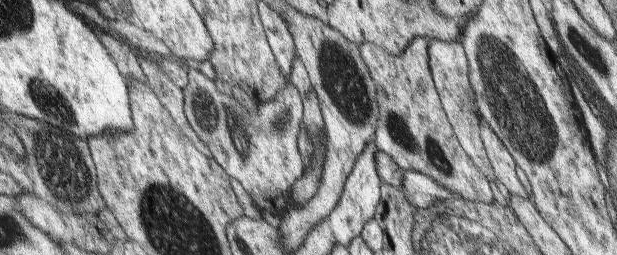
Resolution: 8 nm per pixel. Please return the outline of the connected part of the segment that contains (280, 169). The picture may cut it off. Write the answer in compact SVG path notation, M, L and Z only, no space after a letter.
M189 69L188 76L190 82L184 90L188 119L211 150L211 156L223 166L229 177L241 184L261 210L283 215L293 200L292 188L306 171L298 145L304 122L305 96L289 82L276 99L260 102L260 111L256 115L237 102L233 93L219 92L215 82L198 69Z

